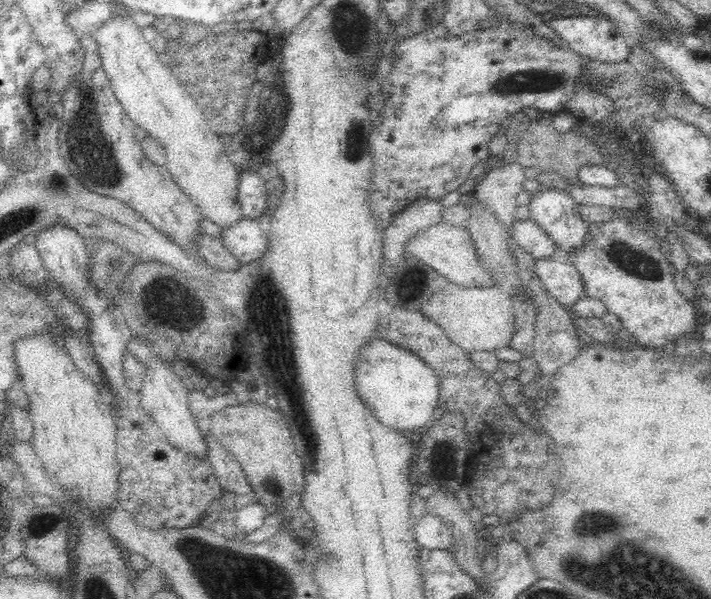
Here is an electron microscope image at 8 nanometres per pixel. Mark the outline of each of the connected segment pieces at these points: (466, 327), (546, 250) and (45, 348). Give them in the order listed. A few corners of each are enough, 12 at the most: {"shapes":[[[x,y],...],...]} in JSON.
{"shapes":[[[447,284],[420,310],[467,353],[507,348],[512,300]],[[531,219],[511,236],[536,260],[559,256],[555,241]],[[56,337],[20,338],[30,443],[95,512],[116,505],[110,403]]]}

